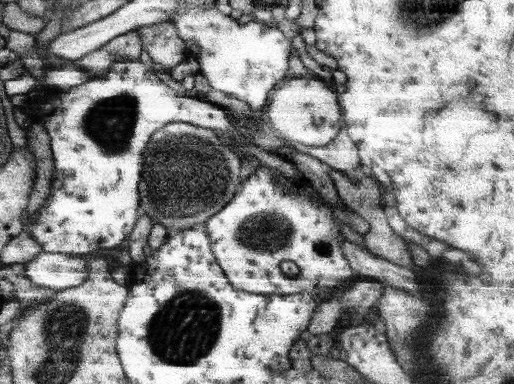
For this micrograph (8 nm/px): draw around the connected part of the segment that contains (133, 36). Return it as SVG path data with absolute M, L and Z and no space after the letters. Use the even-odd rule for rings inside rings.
M132 31L128 35L116 37L106 47L94 51L90 55L86 55L84 59L72 61L70 65L76 65L76 67L80 67L84 71L90 71L90 73L104 73L104 75L108 75L110 69L114 69L112 65L118 63L120 59L138 61L138 57L142 55L142 51L146 51L142 39L144 37L142 37L140 31Z

